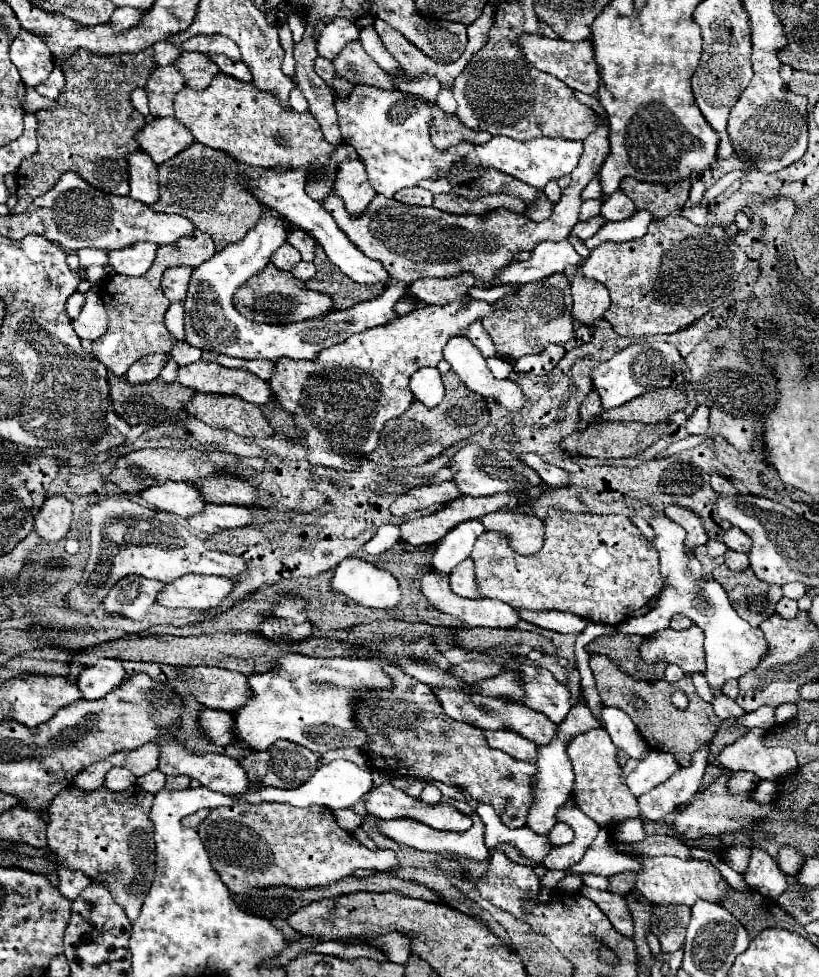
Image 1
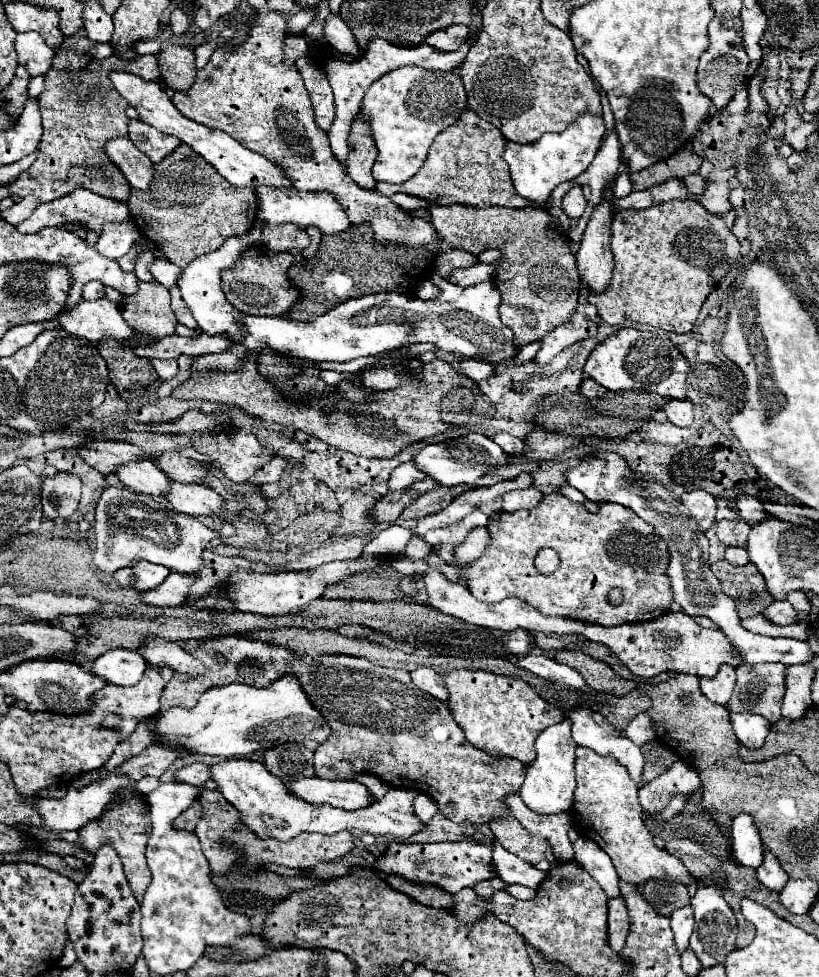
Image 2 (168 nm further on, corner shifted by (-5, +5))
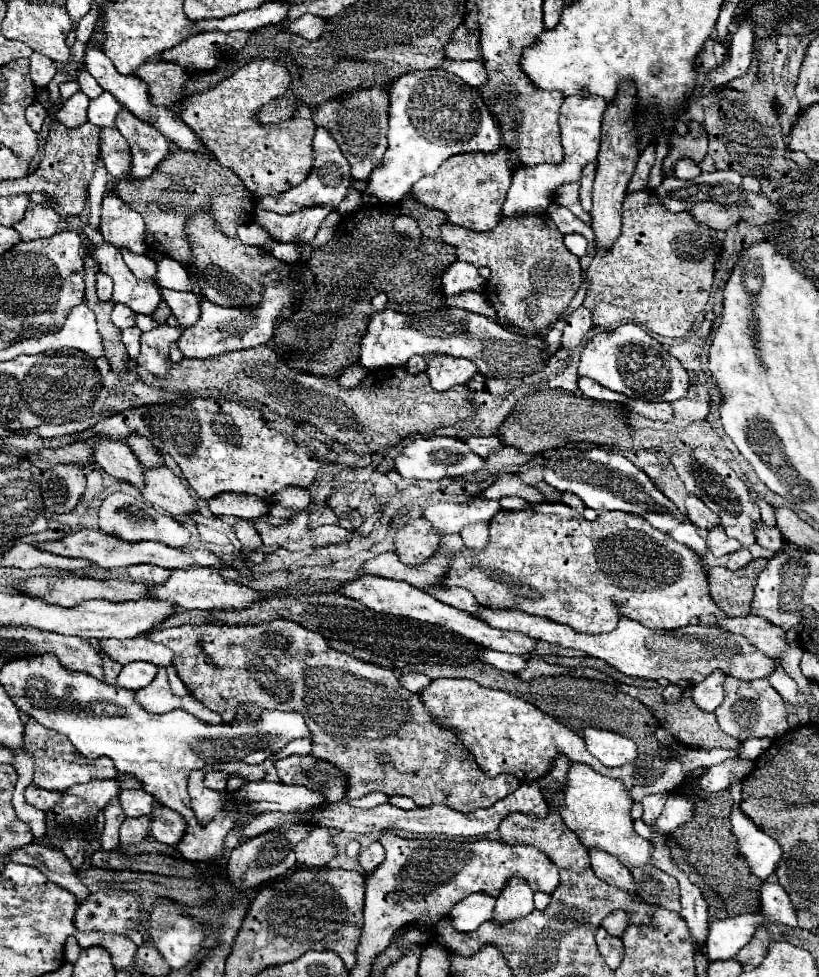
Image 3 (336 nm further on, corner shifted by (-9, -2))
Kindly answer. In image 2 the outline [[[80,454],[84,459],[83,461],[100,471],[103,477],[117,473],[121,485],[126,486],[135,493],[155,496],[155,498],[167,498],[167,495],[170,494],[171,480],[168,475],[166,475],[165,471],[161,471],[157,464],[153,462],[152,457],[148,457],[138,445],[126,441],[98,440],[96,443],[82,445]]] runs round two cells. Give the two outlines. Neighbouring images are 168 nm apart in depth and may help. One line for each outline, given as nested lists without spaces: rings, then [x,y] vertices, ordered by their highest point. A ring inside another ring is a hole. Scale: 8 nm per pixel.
[[[110,439],[82,445],[80,454],[83,461],[100,471],[103,477],[117,473],[118,467],[122,465],[152,459],[138,445]]]
[[[140,460],[118,467],[121,485],[135,493],[167,498],[171,491],[171,480],[153,460]]]

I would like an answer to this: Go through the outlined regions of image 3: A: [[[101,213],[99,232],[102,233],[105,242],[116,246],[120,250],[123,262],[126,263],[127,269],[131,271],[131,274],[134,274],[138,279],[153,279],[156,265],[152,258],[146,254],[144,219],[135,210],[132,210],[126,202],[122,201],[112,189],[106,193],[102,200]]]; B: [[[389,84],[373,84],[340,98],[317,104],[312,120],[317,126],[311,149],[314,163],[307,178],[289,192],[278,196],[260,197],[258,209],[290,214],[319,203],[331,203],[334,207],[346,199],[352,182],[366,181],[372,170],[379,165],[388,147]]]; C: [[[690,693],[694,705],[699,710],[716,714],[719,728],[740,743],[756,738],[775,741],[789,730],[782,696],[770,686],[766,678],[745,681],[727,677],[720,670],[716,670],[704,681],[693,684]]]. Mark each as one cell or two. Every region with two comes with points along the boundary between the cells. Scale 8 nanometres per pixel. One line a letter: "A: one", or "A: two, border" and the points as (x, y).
A: two, border (117, 248), (127, 247), (135, 253), (145, 254)
B: two, border (317, 128), (322, 126), (329, 132), (349, 164), (353, 180)
C: two, border (727, 677), (722, 683), (723, 699), (713, 712)

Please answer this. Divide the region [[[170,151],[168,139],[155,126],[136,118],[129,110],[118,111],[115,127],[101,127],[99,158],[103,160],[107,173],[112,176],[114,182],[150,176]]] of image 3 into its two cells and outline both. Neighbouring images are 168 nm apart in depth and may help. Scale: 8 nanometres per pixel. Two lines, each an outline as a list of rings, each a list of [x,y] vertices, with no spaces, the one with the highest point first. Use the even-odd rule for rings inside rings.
[[[129,110],[118,111],[115,128],[124,136],[130,148],[129,179],[150,176],[158,163],[171,151],[168,139],[155,126],[136,118]]]
[[[101,127],[99,135],[99,158],[114,182],[128,178],[131,154],[127,142],[115,127]]]

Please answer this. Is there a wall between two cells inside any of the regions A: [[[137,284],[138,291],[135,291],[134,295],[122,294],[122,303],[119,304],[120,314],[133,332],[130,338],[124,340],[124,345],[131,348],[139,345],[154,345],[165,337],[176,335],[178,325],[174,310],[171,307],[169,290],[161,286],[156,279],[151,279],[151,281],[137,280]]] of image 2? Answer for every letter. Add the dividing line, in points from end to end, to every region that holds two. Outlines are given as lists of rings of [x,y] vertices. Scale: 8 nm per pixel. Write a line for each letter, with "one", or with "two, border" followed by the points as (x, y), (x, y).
A: one

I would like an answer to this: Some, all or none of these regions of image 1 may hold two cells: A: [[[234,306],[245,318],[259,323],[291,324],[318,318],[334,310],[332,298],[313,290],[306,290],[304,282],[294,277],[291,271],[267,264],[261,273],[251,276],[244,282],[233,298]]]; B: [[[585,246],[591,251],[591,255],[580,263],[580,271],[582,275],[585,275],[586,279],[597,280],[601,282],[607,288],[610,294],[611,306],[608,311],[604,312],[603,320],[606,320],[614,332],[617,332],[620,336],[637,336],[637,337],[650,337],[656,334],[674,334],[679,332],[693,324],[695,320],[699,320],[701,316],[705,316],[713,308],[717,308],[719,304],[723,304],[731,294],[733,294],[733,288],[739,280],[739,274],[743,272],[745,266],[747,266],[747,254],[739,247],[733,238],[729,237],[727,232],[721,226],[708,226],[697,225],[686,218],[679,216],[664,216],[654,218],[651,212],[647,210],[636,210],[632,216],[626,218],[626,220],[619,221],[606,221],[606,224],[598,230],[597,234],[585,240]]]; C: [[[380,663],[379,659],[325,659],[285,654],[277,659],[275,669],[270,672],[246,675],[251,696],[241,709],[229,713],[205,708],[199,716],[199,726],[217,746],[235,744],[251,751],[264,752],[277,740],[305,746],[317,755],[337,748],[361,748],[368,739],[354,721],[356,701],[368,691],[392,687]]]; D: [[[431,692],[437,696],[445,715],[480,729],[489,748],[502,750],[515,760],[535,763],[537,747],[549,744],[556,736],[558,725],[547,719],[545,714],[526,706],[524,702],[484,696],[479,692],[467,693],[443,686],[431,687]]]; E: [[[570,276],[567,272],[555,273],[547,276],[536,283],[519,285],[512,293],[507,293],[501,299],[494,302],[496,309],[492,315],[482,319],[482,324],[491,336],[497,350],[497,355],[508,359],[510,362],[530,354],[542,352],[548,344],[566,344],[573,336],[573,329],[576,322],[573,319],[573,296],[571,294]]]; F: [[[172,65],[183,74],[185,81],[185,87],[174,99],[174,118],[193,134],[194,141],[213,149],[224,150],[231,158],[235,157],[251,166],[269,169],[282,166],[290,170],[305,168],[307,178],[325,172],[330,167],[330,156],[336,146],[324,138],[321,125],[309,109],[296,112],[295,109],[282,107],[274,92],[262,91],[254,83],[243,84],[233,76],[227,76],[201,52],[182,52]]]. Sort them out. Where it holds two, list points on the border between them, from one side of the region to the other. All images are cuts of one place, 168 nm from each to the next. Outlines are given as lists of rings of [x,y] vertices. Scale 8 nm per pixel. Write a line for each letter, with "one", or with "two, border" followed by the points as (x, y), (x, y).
A: one
B: two, border (654, 218), (648, 224), (646, 232), (641, 237), (619, 242), (605, 240), (591, 250)
C: two, border (230, 712), (233, 722), (231, 730), (235, 743)
D: two, border (481, 730), (509, 727), (518, 734), (530, 739), (537, 746)
E: one
F: two, border (220, 72), (202, 89), (185, 87)

